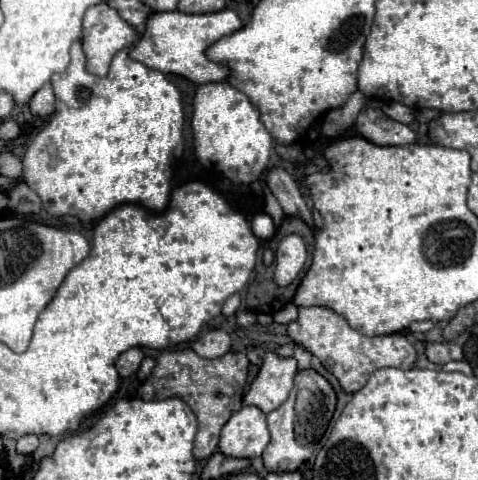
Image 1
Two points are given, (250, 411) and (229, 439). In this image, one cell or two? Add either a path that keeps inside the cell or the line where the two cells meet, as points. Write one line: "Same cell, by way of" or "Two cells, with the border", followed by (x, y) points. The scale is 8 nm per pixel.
Same cell, by way of (232, 423)

